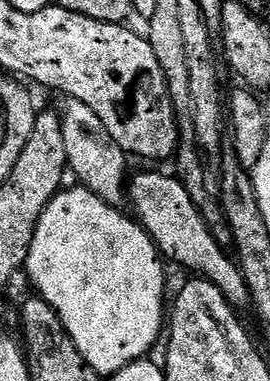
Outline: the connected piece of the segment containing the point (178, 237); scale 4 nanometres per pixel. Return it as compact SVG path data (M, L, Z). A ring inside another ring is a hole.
M138 174L134 178L133 175L128 182L128 202L134 205L133 217L149 234L158 247L158 253L167 263L175 262L176 265L191 270L194 273L191 275L214 282L235 311L251 309L248 284L244 284L244 276L237 261L210 234L210 228L196 208L192 196L188 196L184 184L177 177L170 175L169 178L166 174Z

